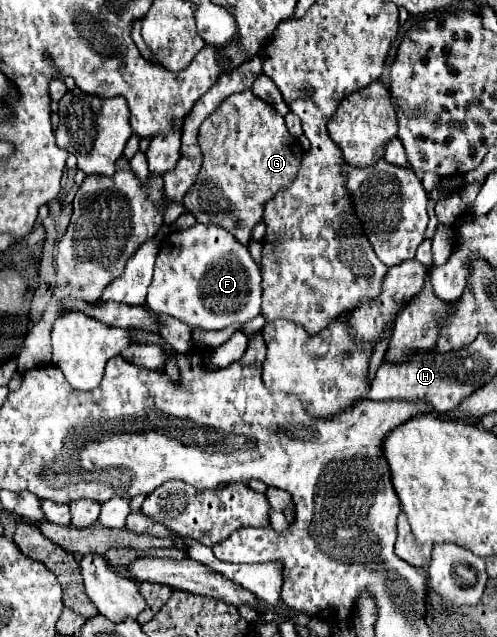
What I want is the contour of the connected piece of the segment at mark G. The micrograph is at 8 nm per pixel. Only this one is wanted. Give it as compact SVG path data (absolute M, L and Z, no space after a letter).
M250 90L238 92L228 96L200 126L198 144L204 154L202 170L194 182L194 186L184 196L184 206L188 212L194 214L194 218L202 224L218 224L224 230L228 230L238 242L244 242L248 246L250 232L256 222L262 220L264 206L280 186L288 186L292 178L296 178L300 168L300 158L304 154L298 138L292 138L288 132L284 118L272 110L266 102L260 102Z

